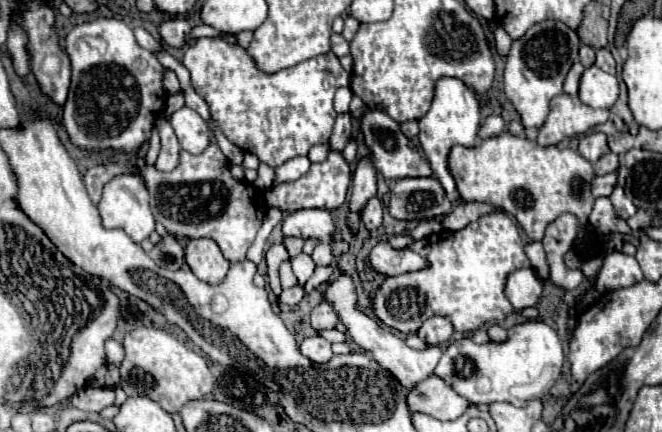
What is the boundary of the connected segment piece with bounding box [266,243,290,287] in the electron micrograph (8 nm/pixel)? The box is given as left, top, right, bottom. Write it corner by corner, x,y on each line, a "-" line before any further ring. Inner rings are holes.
280,243
280,245
272,245
270,251
266,253
266,261
268,261
268,275
270,275
270,285
274,287
276,285
276,265
280,265
282,261
290,259
288,257
288,251
286,247

